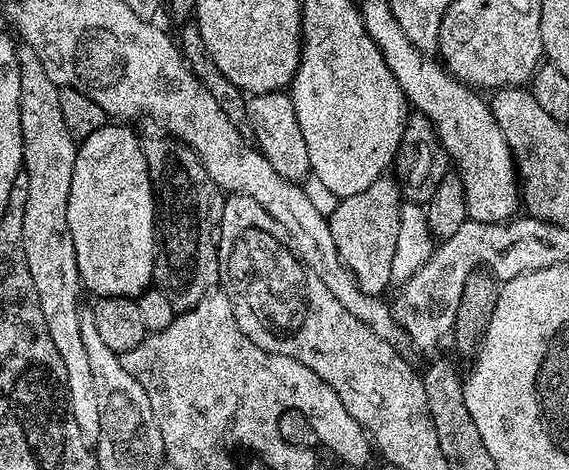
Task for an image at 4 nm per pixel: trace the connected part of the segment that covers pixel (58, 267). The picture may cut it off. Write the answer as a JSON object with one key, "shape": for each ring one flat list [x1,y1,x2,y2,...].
{"shape":[[20,44,17,45,16,55,20,65,20,119,24,145,22,168,26,176,30,176,30,196,26,196,22,216,26,264,30,268,30,280,34,280,34,292,38,292,38,304,42,304,42,316,46,316,46,328,50,328,50,340,54,340,54,348,58,348,58,356,62,356,62,368,66,368,68,407,70,412,74,412,78,432,82,432,90,444,95,444,102,412,98,412,98,392,94,388,94,375,86,357,86,347,82,344,82,283,68,223,70,180,74,176,78,142,70,136,70,132,66,132,62,108,58,105,61,87,46,76,46,68,42,68,38,52,26,44]]}

